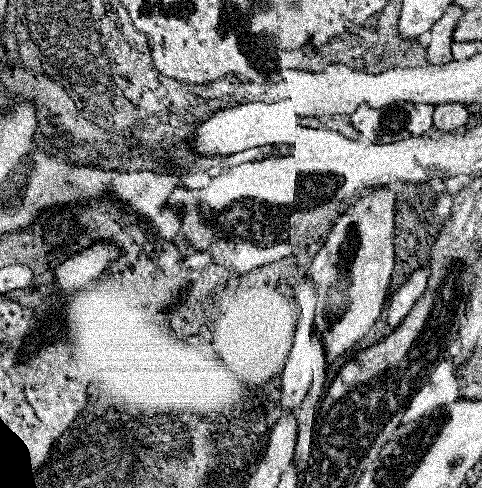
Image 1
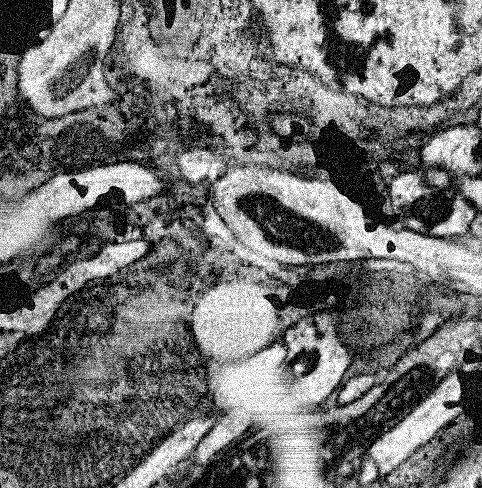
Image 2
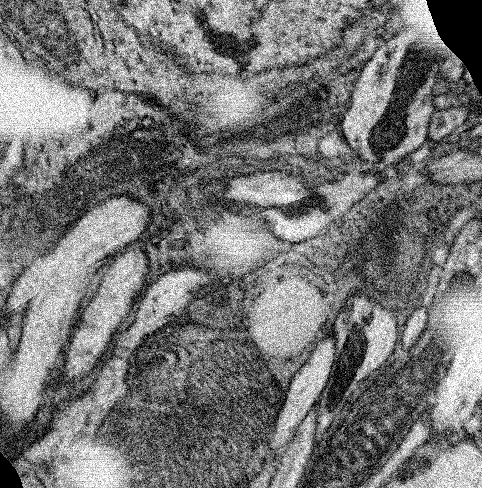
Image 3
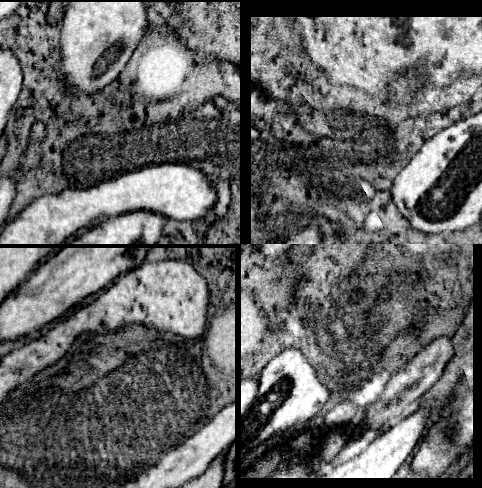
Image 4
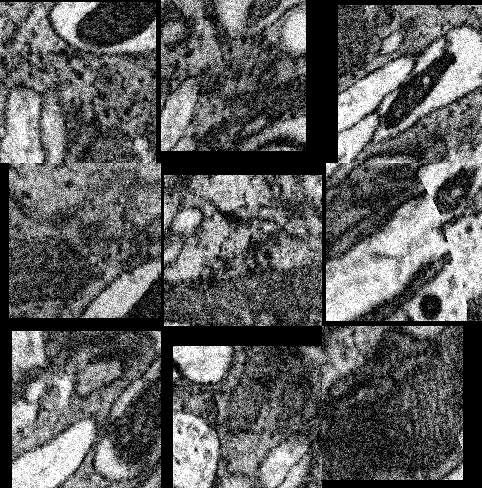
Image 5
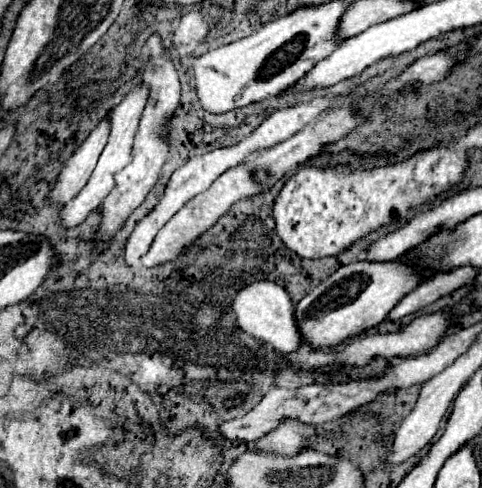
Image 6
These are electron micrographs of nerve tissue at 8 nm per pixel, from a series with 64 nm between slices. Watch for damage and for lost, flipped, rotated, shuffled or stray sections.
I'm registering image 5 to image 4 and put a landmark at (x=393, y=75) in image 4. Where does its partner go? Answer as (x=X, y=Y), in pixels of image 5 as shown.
(x=86, y=207)

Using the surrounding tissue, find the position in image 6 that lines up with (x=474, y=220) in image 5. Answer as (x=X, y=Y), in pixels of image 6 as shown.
(x=335, y=256)

